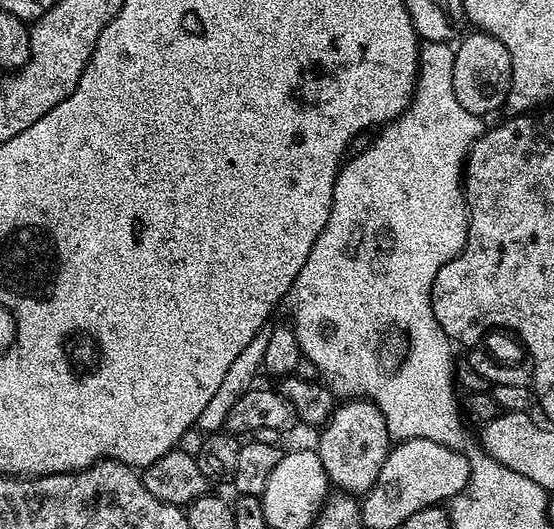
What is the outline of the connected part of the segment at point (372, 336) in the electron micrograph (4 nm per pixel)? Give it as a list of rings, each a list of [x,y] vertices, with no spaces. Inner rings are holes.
[[[431,40],[424,41],[420,45],[420,49],[421,58],[417,62],[417,88],[413,92],[412,102],[405,108],[405,112],[401,116],[397,116],[384,125],[376,133],[378,136],[358,156],[350,155],[340,165],[327,226],[323,226],[319,238],[315,238],[315,242],[311,246],[311,254],[307,254],[307,262],[303,262],[303,270],[299,270],[299,274],[291,286],[287,305],[289,304],[289,312],[293,315],[291,327],[297,336],[302,357],[306,361],[309,359],[317,367],[318,374],[316,373],[316,375],[320,377],[334,397],[369,400],[381,411],[387,422],[389,435],[394,441],[427,438],[440,444],[446,444],[449,448],[461,450],[466,447],[464,445],[465,424],[461,421],[460,414],[457,413],[457,396],[453,393],[453,388],[455,389],[454,345],[451,343],[449,335],[439,326],[439,322],[431,310],[429,295],[437,271],[448,260],[460,254],[467,242],[469,209],[465,206],[463,169],[469,149],[473,147],[473,141],[480,138],[482,134],[483,120],[482,117],[463,110],[463,106],[459,106],[459,102],[455,98],[455,90],[453,89],[454,49],[449,44]]]

